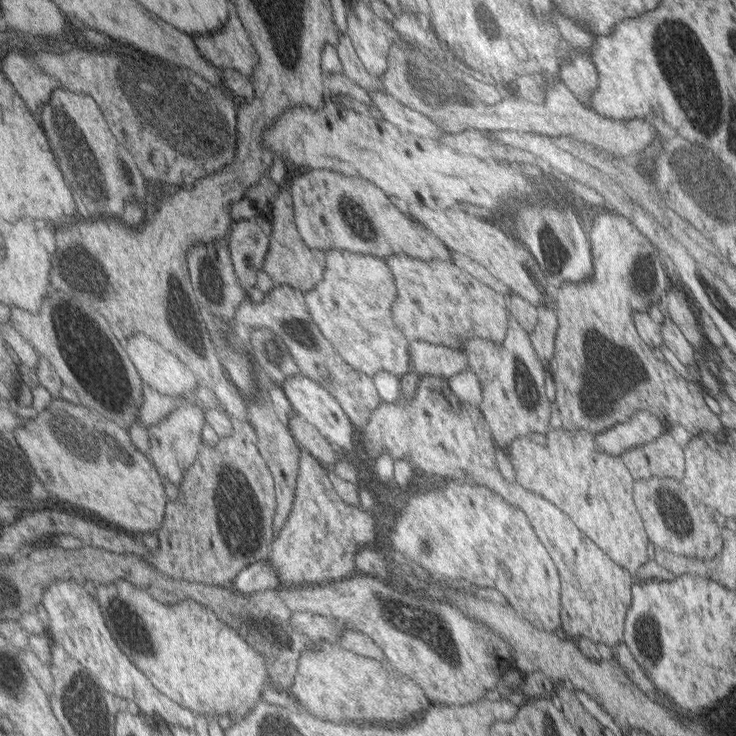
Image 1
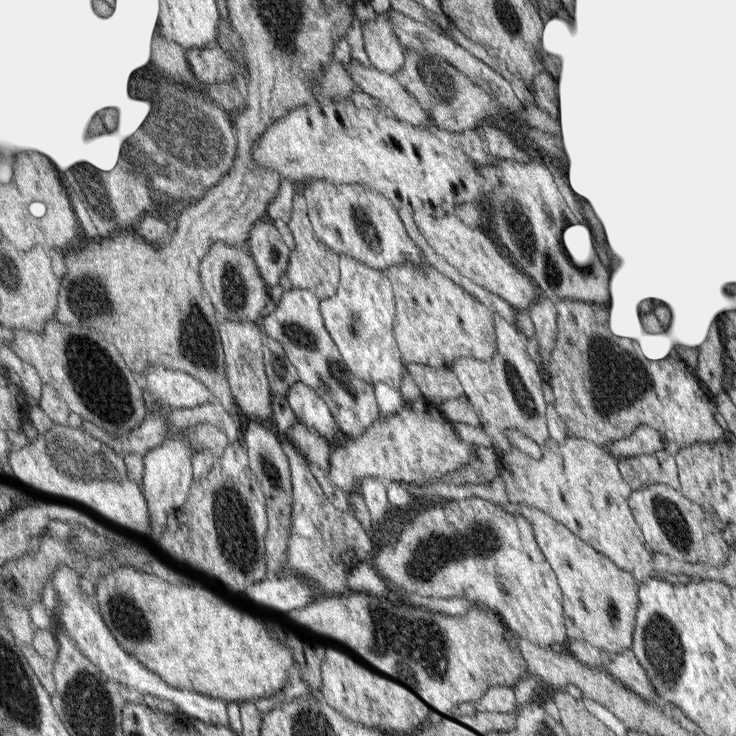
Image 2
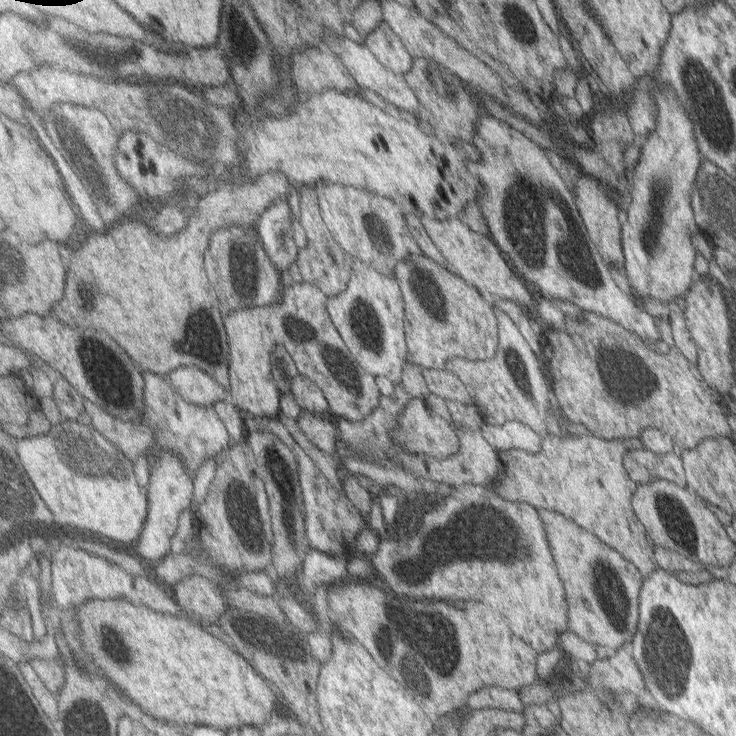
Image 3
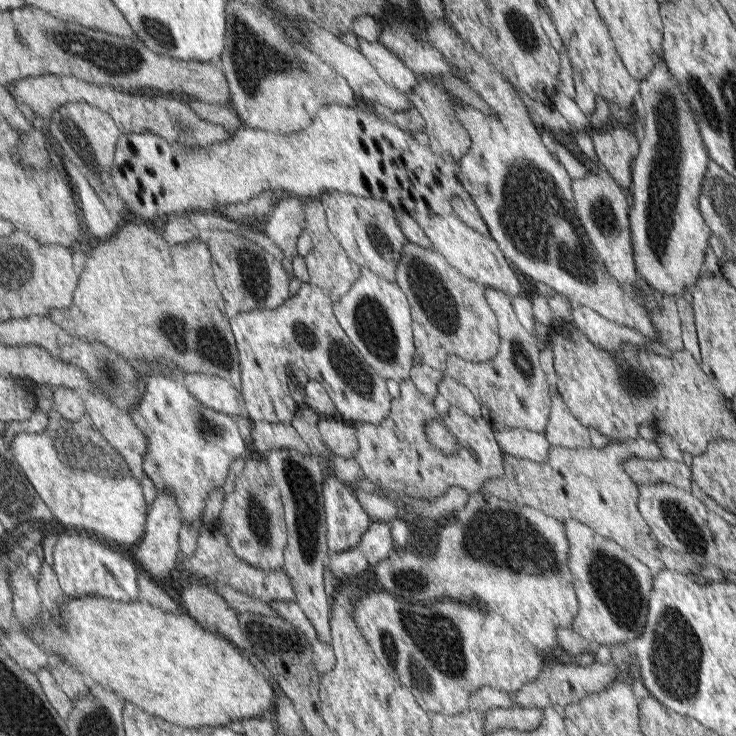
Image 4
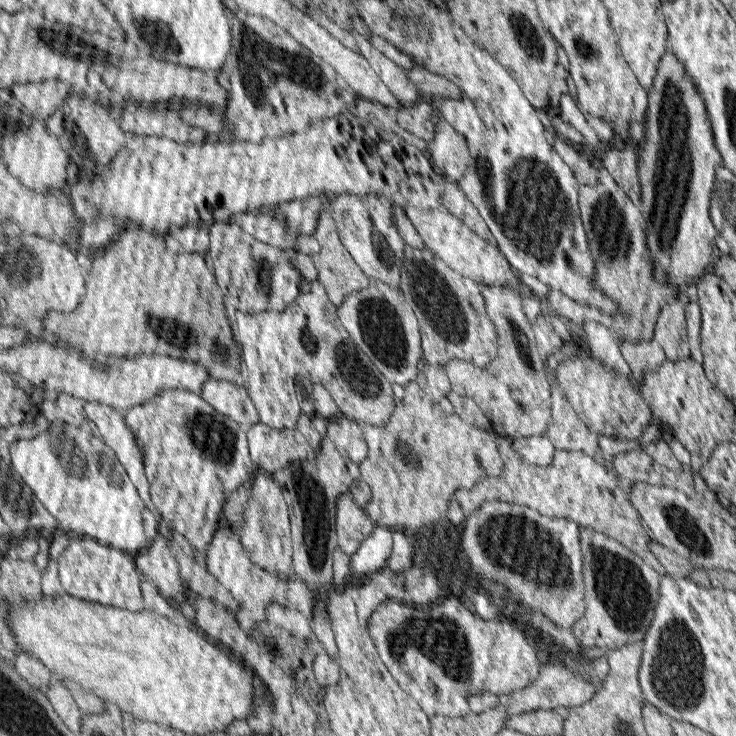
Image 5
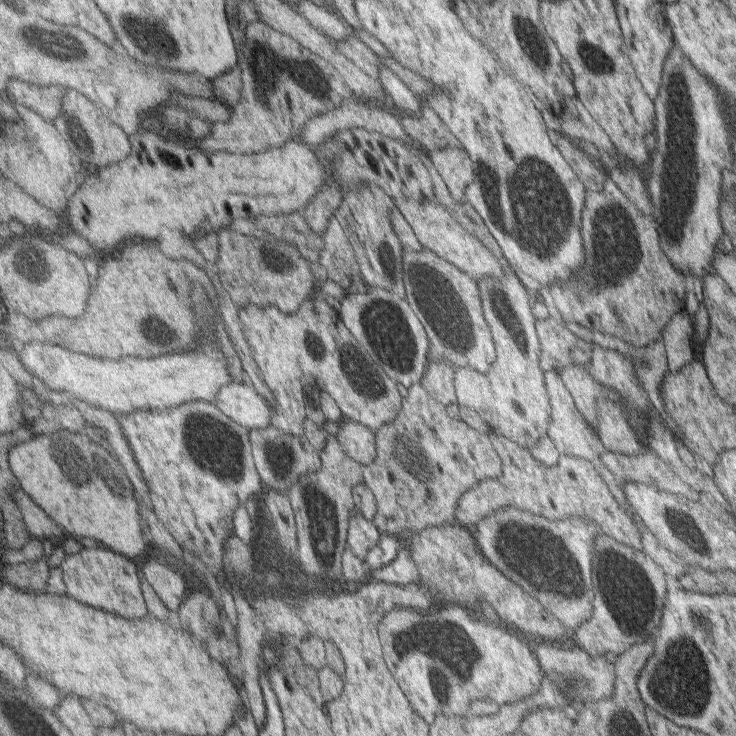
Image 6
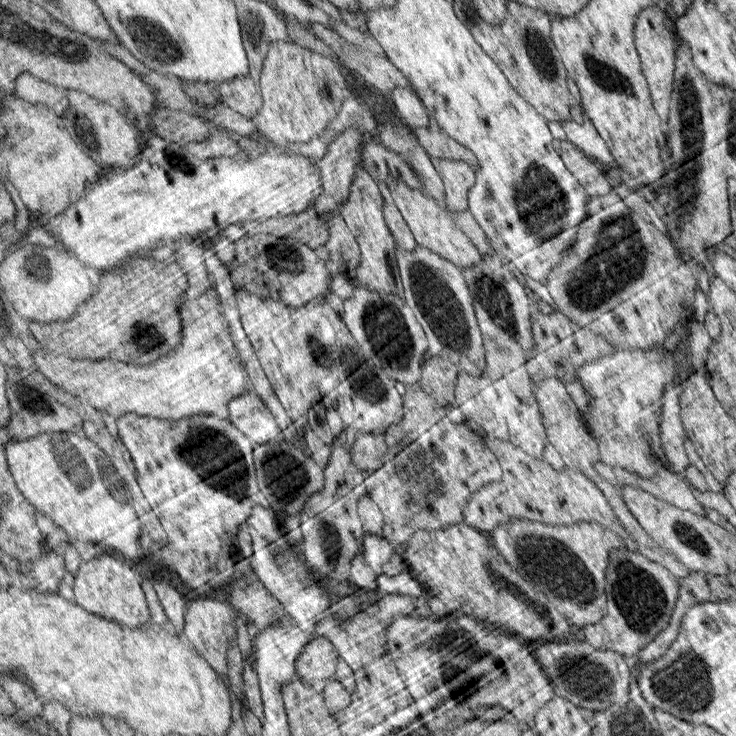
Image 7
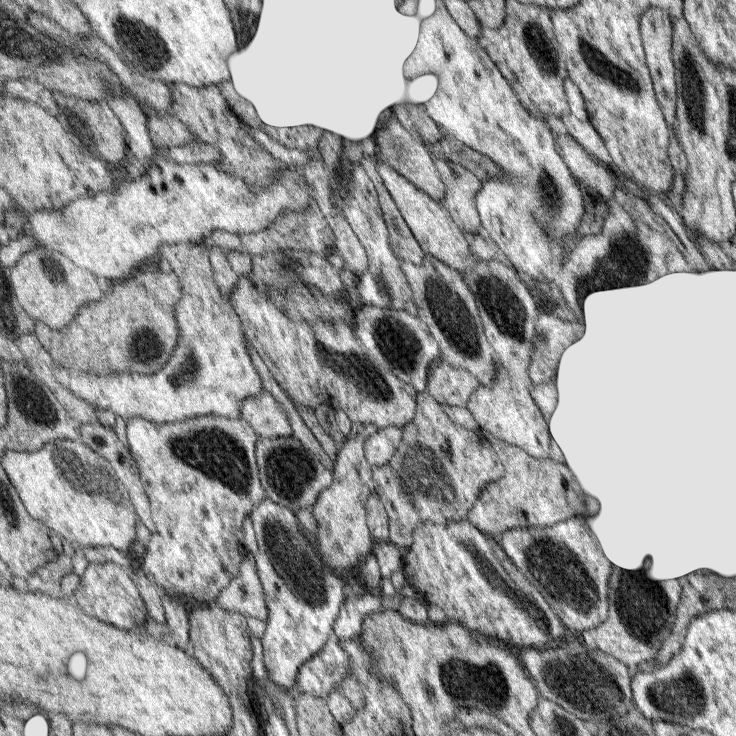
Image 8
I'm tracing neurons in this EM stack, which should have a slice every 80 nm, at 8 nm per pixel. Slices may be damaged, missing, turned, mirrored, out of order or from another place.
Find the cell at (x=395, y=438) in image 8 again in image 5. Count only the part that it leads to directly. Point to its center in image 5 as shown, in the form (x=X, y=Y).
(x=347, y=436)

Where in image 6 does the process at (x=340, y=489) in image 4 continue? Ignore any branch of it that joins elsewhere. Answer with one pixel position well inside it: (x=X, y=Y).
(x=363, y=536)

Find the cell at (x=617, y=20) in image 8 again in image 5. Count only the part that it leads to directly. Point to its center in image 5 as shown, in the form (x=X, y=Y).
(x=606, y=88)

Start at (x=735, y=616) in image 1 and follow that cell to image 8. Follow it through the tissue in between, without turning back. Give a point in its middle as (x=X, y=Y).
(x=734, y=677)

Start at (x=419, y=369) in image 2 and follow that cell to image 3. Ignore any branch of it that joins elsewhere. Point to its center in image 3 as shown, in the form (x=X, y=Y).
(x=444, y=384)

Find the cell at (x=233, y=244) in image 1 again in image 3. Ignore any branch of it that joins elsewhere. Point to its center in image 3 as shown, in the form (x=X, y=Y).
(x=275, y=230)

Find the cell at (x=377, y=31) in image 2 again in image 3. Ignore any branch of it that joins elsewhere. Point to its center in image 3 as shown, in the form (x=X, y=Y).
(x=385, y=45)

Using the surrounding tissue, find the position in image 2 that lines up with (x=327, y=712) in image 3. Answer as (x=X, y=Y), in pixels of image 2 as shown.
(x=333, y=691)

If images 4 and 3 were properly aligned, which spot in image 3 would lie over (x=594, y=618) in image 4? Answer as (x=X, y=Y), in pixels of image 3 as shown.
(x=589, y=622)

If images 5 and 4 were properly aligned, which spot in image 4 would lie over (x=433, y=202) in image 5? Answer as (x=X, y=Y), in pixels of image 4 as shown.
(x=433, y=202)

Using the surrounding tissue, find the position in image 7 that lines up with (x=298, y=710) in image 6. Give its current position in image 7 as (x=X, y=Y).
(x=297, y=709)

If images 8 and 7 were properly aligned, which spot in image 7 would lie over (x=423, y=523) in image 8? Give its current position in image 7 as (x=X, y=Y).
(x=424, y=525)

